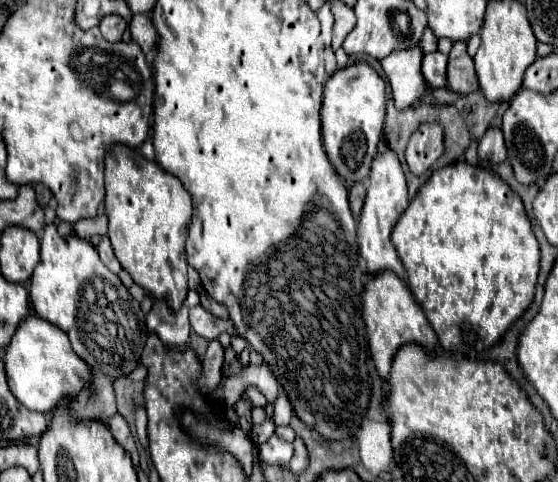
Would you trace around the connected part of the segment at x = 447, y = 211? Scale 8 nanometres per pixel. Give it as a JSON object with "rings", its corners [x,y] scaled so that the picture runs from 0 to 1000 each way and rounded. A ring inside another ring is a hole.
{"rings":[[[824,334],[824,338],[810,338],[810,342],[799,342],[799,346],[785,351],[785,355],[778,355],[774,367],[753,388],[746,409],[735,417],[735,425],[724,438],[724,446],[717,450],[713,467],[703,475],[703,500],[706,500],[706,512],[713,521],[713,533],[717,533],[720,550],[728,558],[731,600],[738,604],[742,620],[749,624],[749,633],[760,641],[763,662],[771,666],[774,683],[781,687],[789,716],[806,732],[835,732],[839,724],[849,724],[849,728],[878,724],[903,695],[903,687],[918,674],[918,666],[925,666],[957,620],[957,591],[961,591],[961,575],[964,575],[968,512],[964,512],[964,504],[957,496],[957,483],[953,483],[953,471],[950,471],[950,454],[946,454],[946,446],[939,438],[939,425],[935,425],[935,413],[928,409],[928,400],[918,396],[914,384],[903,380],[889,359],[882,359],[882,355],[867,351],[867,346]]]}

